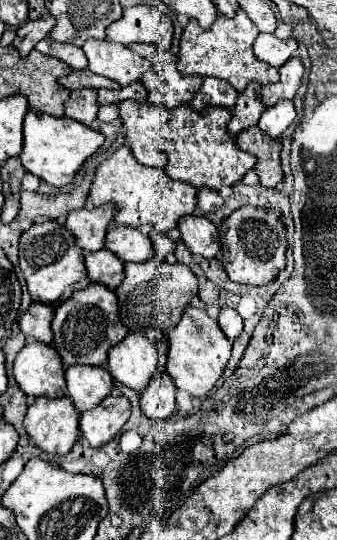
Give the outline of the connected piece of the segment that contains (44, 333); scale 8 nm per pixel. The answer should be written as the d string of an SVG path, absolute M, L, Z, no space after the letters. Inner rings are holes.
M32 303L28 307L28 311L20 317L20 331L28 339L50 343L54 337L52 319L54 319L54 307L52 305Z

